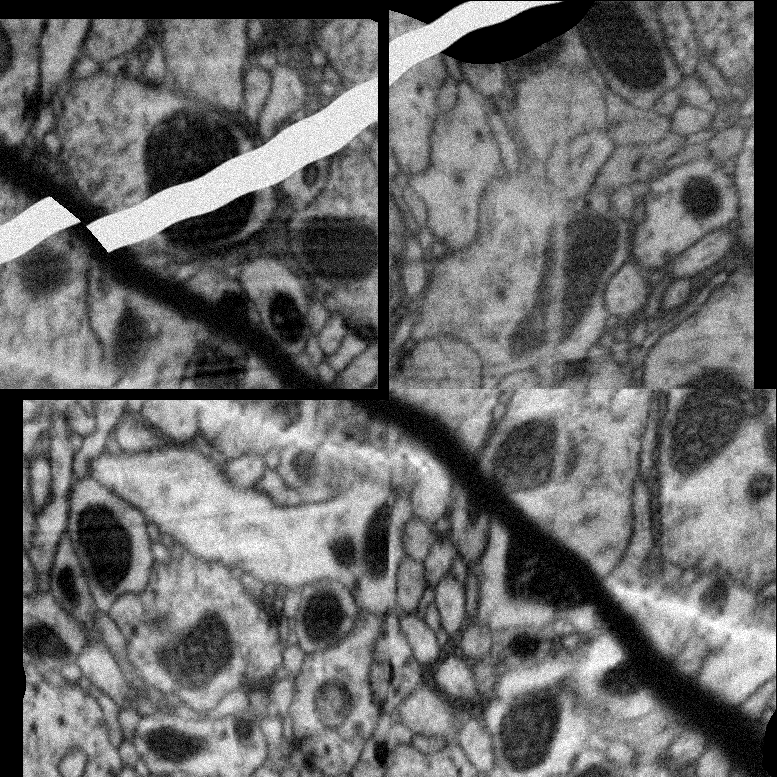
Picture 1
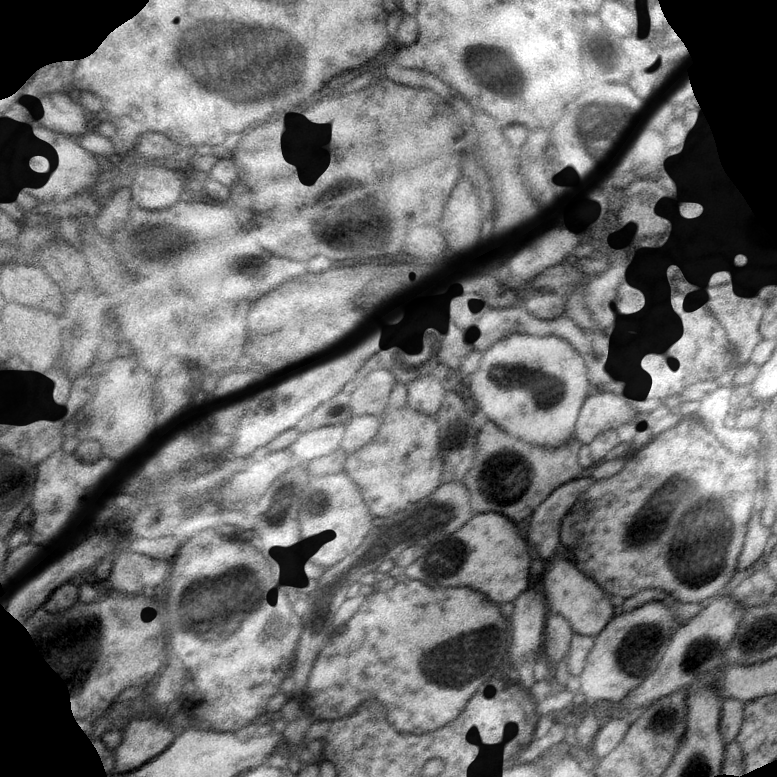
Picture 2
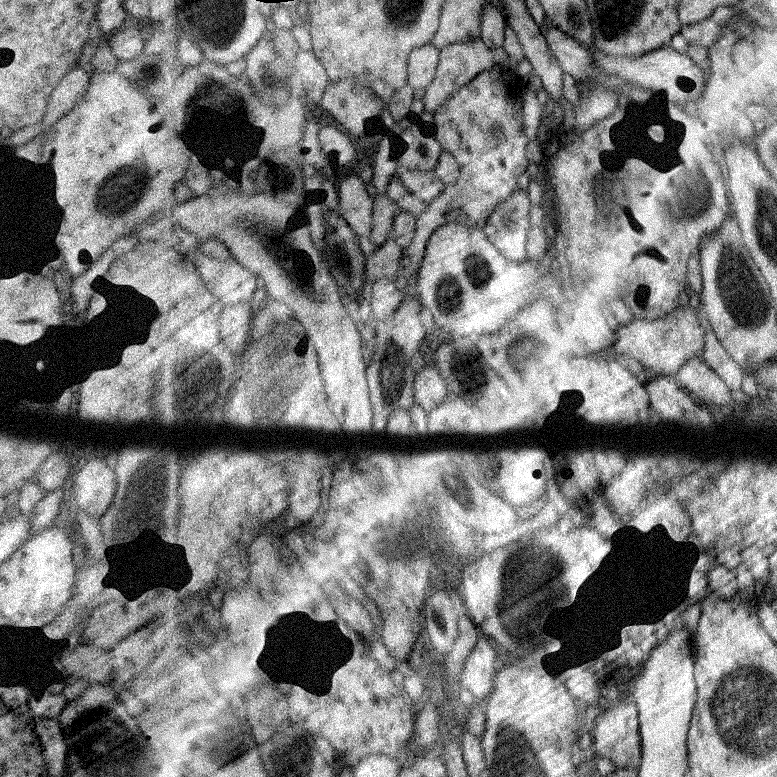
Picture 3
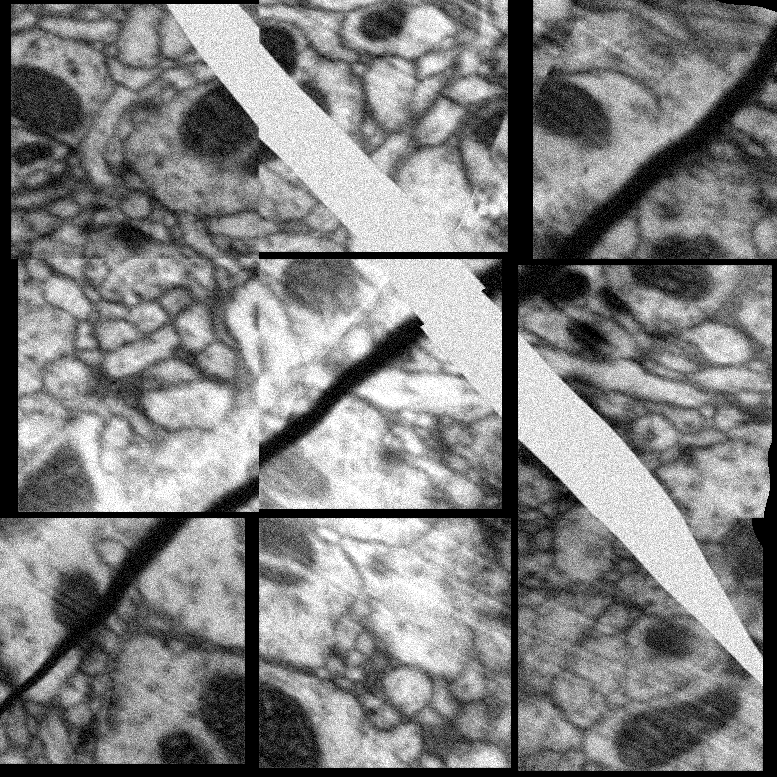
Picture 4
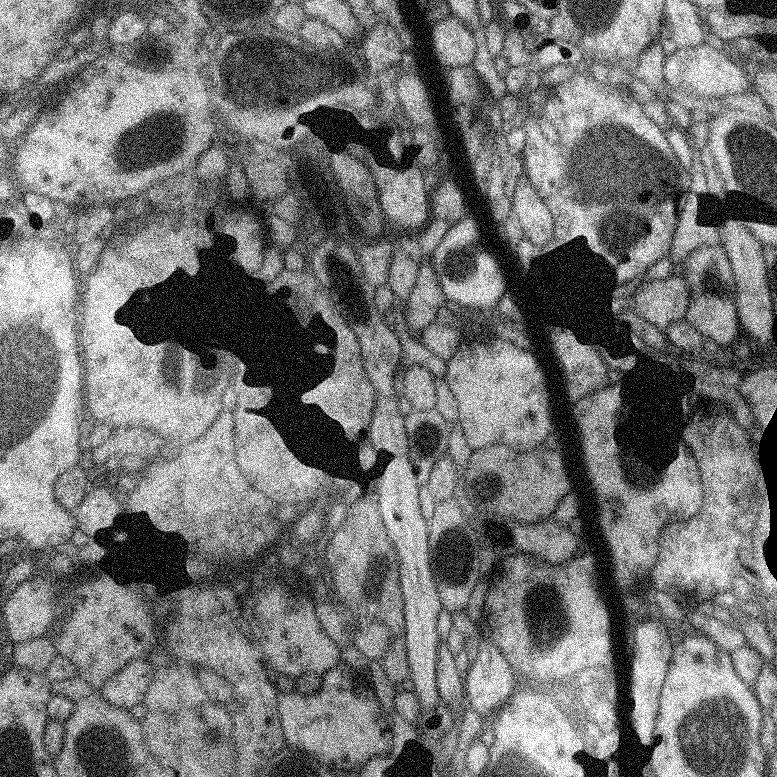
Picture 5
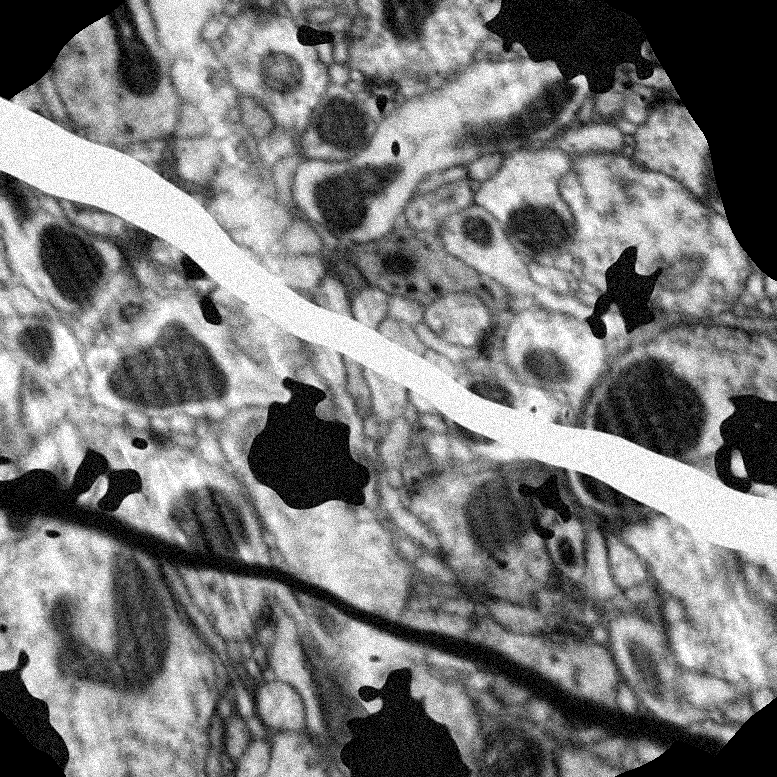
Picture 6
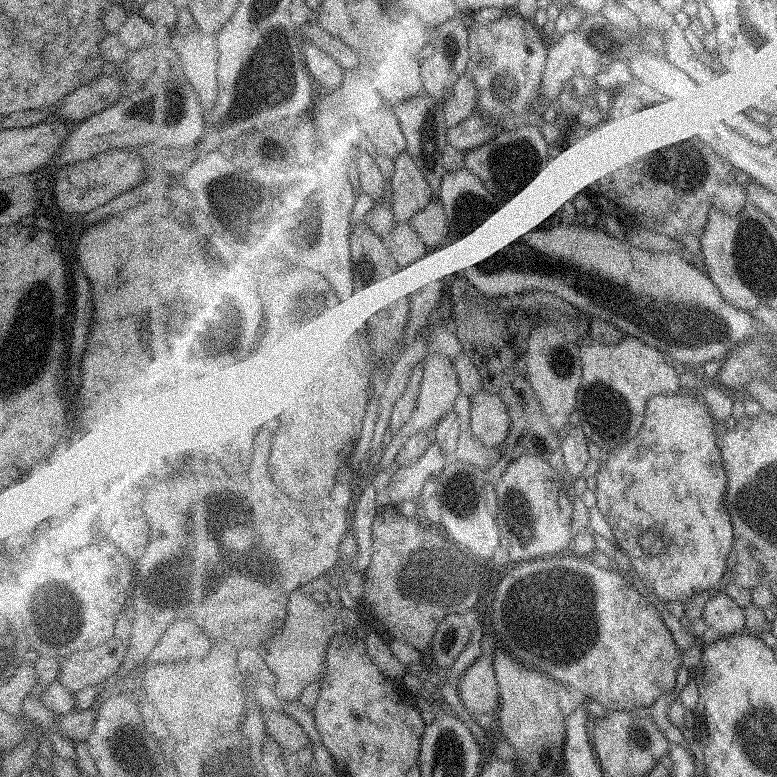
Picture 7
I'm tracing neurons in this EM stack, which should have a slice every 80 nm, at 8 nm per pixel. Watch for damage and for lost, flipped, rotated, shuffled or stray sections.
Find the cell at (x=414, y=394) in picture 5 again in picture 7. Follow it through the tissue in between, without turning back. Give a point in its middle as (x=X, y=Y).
(x=439, y=391)

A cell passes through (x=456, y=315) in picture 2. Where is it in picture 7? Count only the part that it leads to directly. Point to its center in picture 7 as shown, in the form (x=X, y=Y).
(x=408, y=246)

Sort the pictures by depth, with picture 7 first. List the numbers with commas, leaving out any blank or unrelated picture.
7, 6, 1, 3, 2, 4, 5

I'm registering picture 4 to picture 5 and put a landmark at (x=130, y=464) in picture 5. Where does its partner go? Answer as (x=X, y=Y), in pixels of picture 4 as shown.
(x=366, y=645)

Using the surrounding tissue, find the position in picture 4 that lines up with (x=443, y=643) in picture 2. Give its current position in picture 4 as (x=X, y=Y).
(x=571, y=136)

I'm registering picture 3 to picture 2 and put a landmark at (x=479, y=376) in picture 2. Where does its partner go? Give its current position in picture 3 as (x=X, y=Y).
(x=436, y=321)

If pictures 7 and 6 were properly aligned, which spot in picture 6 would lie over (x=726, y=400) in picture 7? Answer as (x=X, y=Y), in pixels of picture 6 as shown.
(x=616, y=134)

